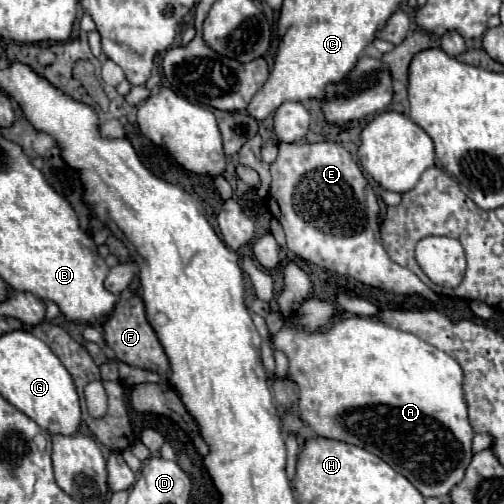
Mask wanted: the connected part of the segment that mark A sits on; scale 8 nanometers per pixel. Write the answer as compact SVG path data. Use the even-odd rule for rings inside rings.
M348 317L328 331L316 333L284 327L274 337L274 349L286 353L290 361L288 373L298 385L300 419L318 437L364 447L404 475L424 497L444 499L464 479L474 455L474 429L468 421L462 367L448 353L372 317Z

